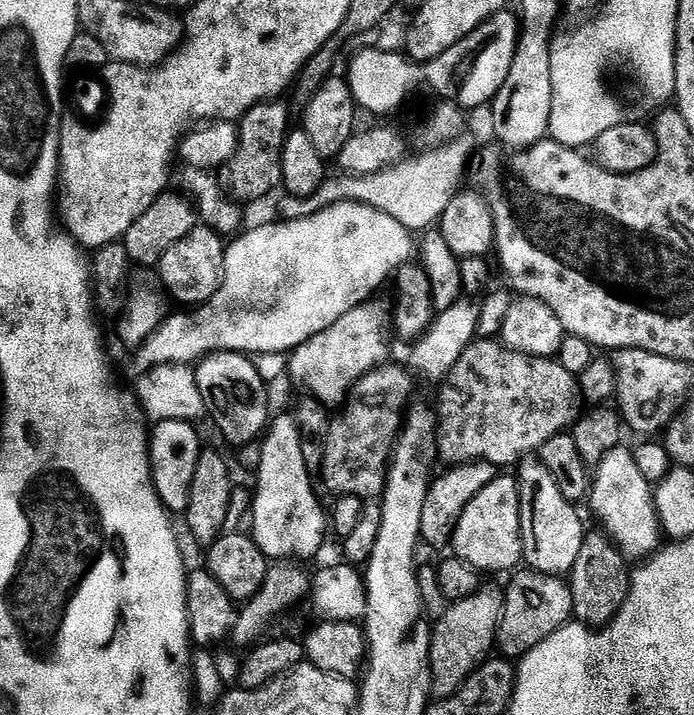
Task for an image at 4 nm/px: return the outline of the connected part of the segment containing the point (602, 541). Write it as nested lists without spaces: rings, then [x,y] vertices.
[[[589,531],[585,535],[582,550],[578,550],[578,558],[570,573],[570,587],[573,617],[587,628],[599,630],[604,625],[611,624],[626,602],[630,587],[630,568],[624,556],[617,551],[616,545],[603,531],[595,531]]]

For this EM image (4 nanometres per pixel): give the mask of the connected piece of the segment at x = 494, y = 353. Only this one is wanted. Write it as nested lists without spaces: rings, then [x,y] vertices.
[[[496,338],[473,340],[462,358],[458,358],[456,365],[449,370],[446,383],[448,389],[440,396],[436,447],[439,459],[444,459],[448,466],[477,462],[497,466],[519,465],[529,454],[550,442],[550,438],[571,429],[578,416],[578,380],[570,370],[563,368],[559,359],[515,352]]]

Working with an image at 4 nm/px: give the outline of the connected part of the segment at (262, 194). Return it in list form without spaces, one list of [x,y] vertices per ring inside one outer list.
[[[284,102],[259,104],[247,112],[239,121],[239,146],[235,154],[219,169],[220,187],[231,200],[241,206],[256,204],[264,200],[275,188],[284,183],[282,178],[282,150],[290,131],[288,105]]]

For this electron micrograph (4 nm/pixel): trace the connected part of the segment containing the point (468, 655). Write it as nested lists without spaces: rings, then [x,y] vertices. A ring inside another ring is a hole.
[[[481,586],[470,598],[449,603],[446,614],[435,621],[431,629],[432,645],[428,664],[432,668],[431,695],[436,698],[452,696],[497,647],[496,633],[504,616],[504,592],[501,589]]]

